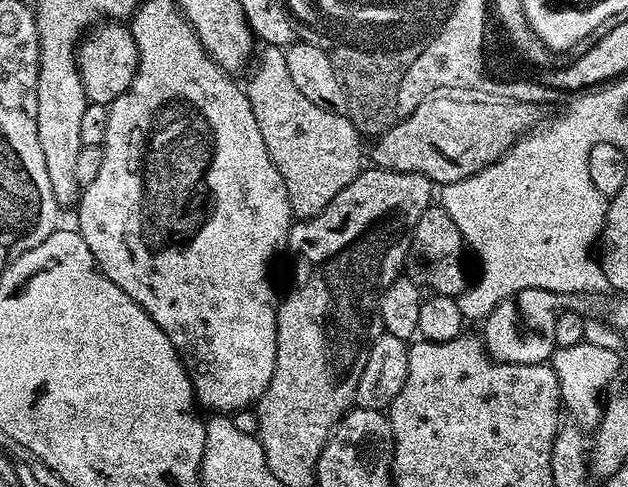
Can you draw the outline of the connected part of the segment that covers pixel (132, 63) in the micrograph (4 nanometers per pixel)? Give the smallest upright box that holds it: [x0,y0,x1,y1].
[76,21,138,105]

